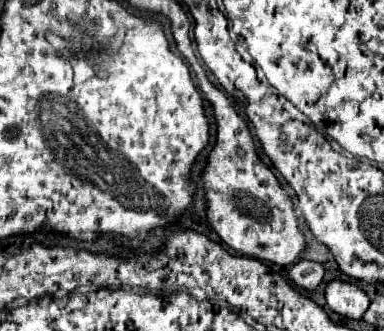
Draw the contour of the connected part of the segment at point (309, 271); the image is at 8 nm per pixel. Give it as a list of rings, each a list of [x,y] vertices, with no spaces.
[[[299,260],[289,268],[287,276],[297,286],[301,286],[305,290],[315,290],[319,286],[319,282],[323,280],[323,266],[313,260]]]

